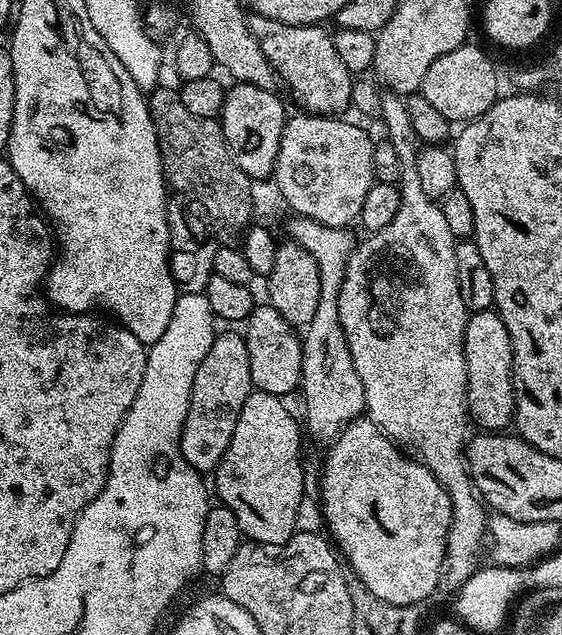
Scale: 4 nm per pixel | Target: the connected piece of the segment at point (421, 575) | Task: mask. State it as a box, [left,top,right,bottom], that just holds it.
[318,418,451,606]

